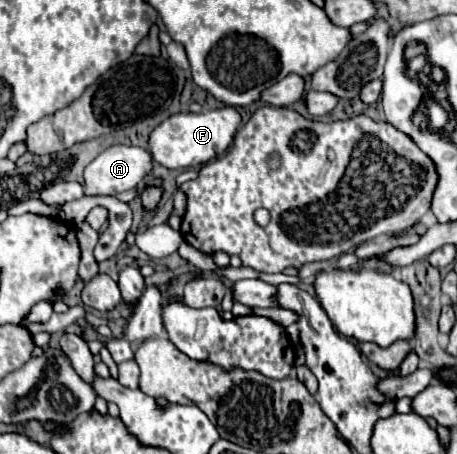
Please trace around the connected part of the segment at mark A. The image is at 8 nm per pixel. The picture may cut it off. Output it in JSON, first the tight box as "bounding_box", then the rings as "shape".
{"bounding_box":[84,146,152,196],"shape":[[[112,146],[98,154],[84,170],[86,194],[114,196],[132,190],[152,170],[146,148]]]}

